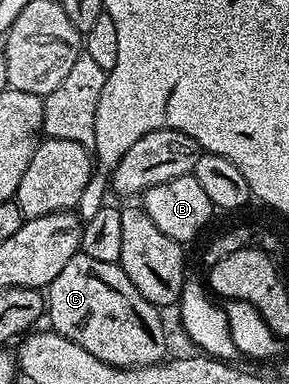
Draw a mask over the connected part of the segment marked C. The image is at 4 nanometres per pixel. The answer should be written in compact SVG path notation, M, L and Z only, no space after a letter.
M81 251L62 266L58 278L46 289L46 320L52 323L51 331L78 342L82 350L90 350L94 358L115 368L141 368L165 359L160 316L161 309L134 290L134 282L126 278L119 264L98 262Z

